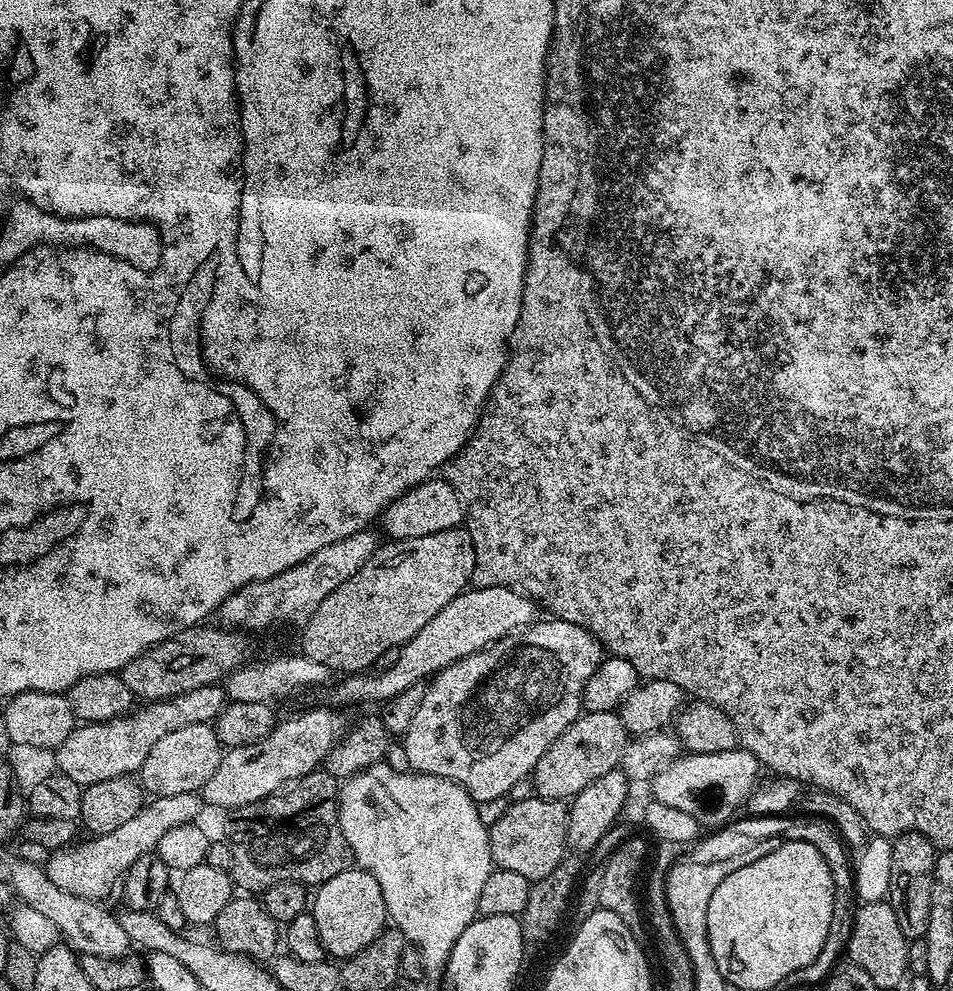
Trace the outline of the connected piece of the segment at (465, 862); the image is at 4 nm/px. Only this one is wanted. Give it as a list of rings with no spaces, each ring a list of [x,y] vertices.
[[[381,762],[362,770],[358,774],[347,777],[339,785],[336,816],[340,820],[342,834],[352,851],[353,861],[368,872],[374,878],[374,882],[378,882],[378,886],[382,890],[387,919],[404,935],[405,941],[418,950],[425,969],[443,969],[454,950],[454,942],[458,938],[462,938],[462,930],[466,930],[466,926],[470,926],[472,921],[477,919],[478,894],[482,894],[483,883],[494,871],[492,855],[490,854],[490,842],[488,841],[488,828],[482,822],[477,801],[472,799],[472,795],[461,784],[455,784],[452,780],[431,776],[425,772],[411,770],[399,772],[391,768],[386,762]]]

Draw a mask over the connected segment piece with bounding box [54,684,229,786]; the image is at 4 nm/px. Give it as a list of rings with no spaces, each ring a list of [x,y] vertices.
[[[211,684],[210,686],[202,686],[198,690],[186,690],[186,694],[178,694],[169,700],[154,700],[145,703],[143,706],[126,712],[113,720],[97,724],[81,723],[72,729],[70,738],[66,738],[66,742],[62,742],[60,747],[55,749],[56,764],[60,767],[57,768],[59,775],[74,778],[74,782],[78,782],[81,786],[104,782],[119,776],[131,777],[133,774],[139,773],[142,762],[146,762],[146,754],[150,754],[151,748],[154,747],[154,742],[160,741],[173,730],[182,730],[182,726],[212,724],[220,716],[220,712],[227,703],[229,703],[229,699],[224,693],[223,687],[220,684]]]

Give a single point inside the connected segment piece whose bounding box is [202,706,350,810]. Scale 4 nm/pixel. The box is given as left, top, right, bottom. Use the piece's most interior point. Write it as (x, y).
(295, 747)

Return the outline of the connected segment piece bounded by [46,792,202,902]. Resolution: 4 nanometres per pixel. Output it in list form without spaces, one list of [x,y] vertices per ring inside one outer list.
[[[195,792],[157,796],[149,799],[136,816],[119,826],[118,829],[101,836],[93,835],[82,844],[73,843],[67,848],[55,849],[49,855],[46,871],[54,886],[62,886],[70,894],[87,900],[103,901],[103,896],[112,892],[112,887],[121,883],[122,877],[132,863],[143,855],[151,853],[158,844],[158,838],[174,826],[193,823],[202,809],[202,800]]]

